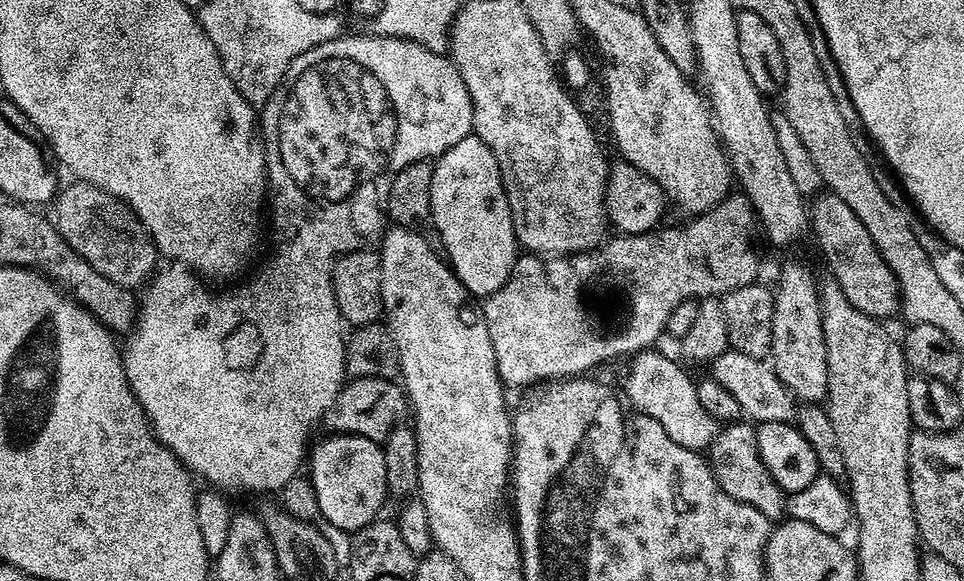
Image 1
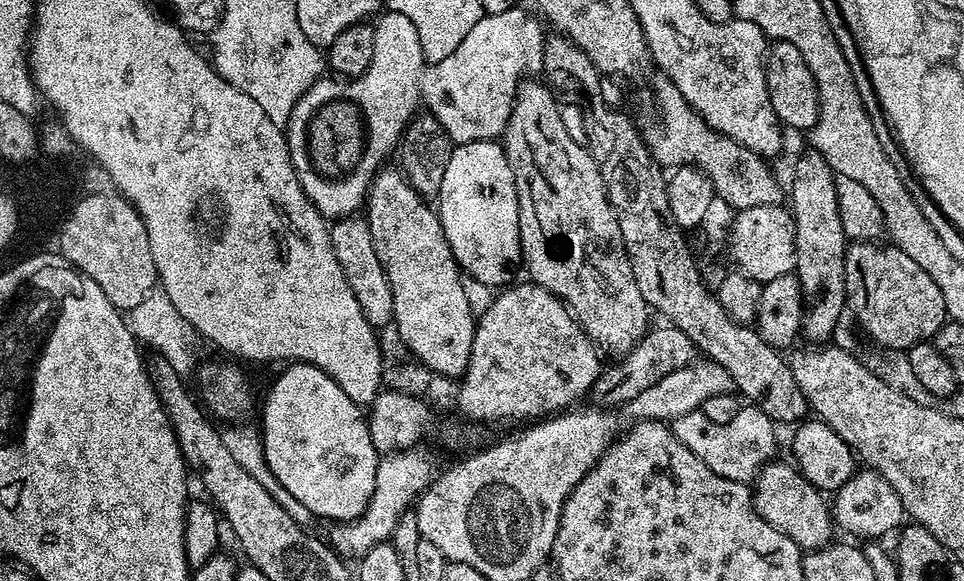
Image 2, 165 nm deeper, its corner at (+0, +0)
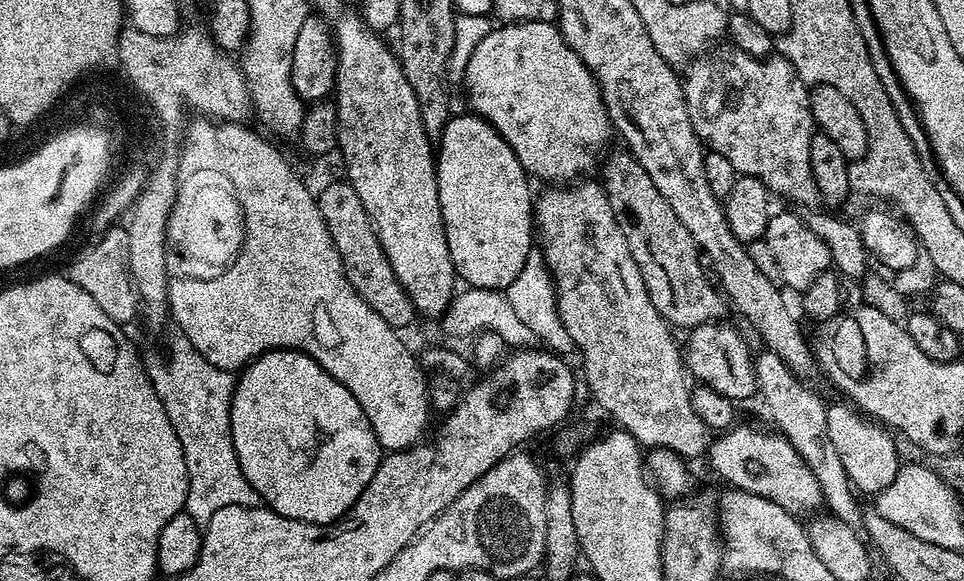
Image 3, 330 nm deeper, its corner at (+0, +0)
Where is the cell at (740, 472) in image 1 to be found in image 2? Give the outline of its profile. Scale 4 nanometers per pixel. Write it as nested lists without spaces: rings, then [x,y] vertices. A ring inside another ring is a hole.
[[[769,461],[761,468],[753,485],[753,500],[760,517],[774,530],[782,530],[802,550],[828,547],[833,539],[834,517],[825,495],[816,488],[795,465]],[[832,536],[832,537],[831,537]]]

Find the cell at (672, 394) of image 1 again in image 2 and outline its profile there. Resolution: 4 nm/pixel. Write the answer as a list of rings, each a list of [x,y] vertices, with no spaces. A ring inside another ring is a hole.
[[[755,406],[740,407],[735,418],[725,424],[710,422],[703,410],[697,410],[671,421],[670,427],[678,442],[682,442],[682,446],[686,446],[690,454],[706,462],[706,466],[710,466],[716,476],[746,485],[751,485],[760,475],[761,468],[777,455],[777,425],[761,408]]]

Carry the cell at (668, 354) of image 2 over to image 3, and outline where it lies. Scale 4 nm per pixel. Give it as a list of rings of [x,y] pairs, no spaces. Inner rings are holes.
[[[724,322],[699,324],[687,333],[688,341],[683,341],[682,344],[687,375],[693,381],[707,384],[710,390],[718,390],[718,394],[726,394],[726,398],[733,402],[748,400],[758,392],[754,352],[748,349],[748,344],[738,329],[720,323]]]

